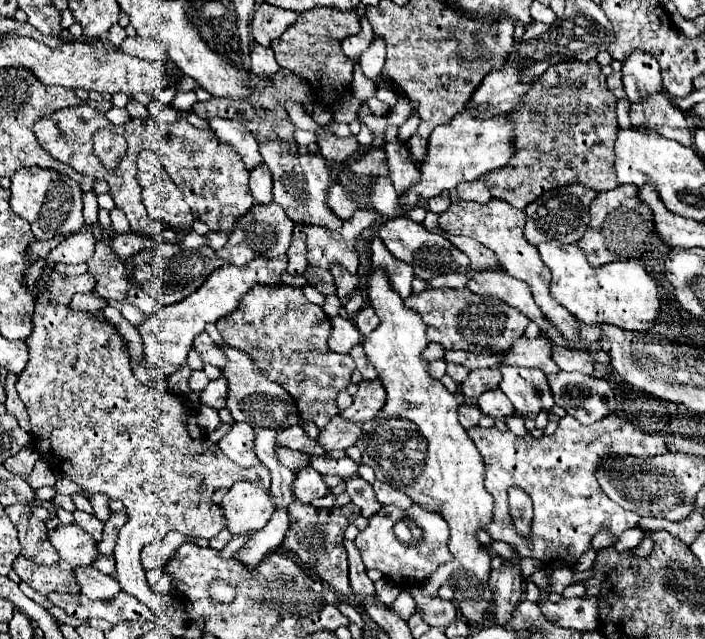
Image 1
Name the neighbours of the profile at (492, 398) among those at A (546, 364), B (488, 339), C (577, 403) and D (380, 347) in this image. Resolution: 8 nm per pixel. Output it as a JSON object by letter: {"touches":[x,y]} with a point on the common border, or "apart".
{"A":"apart","B":"apart","C":"apart","D":"apart"}

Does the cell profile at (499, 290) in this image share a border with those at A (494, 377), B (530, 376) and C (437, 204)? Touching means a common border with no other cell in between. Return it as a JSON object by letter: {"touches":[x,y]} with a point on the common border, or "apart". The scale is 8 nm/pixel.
{"A":"apart","B":"apart","C":"apart"}

